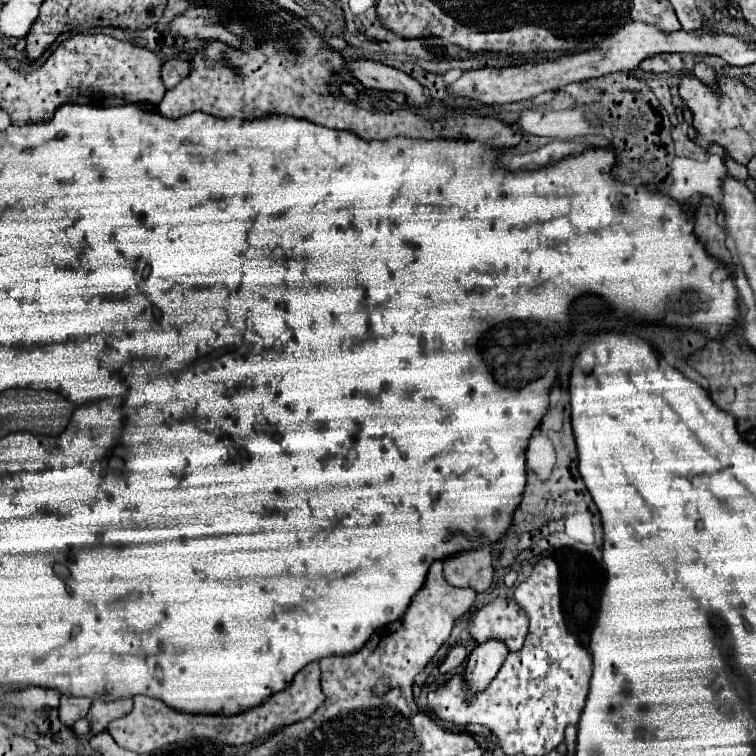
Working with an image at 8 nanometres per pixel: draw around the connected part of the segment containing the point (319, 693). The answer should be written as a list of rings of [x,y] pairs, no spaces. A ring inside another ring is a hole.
[[[311,662],[305,666],[297,676],[307,676],[307,678],[295,678],[289,688],[273,694],[267,704],[257,706],[253,710],[241,712],[237,716],[203,716],[203,714],[185,714],[177,712],[169,706],[165,706],[161,700],[149,698],[149,696],[135,696],[133,698],[133,710],[109,724],[109,734],[115,738],[115,742],[123,748],[129,748],[139,754],[151,754],[167,744],[175,742],[185,742],[193,738],[207,738],[207,740],[219,740],[223,744],[231,746],[241,746],[241,744],[253,744],[275,730],[281,730],[285,726],[291,726],[299,720],[309,718],[319,706],[323,706],[325,696],[323,690],[319,688],[319,664]]]

